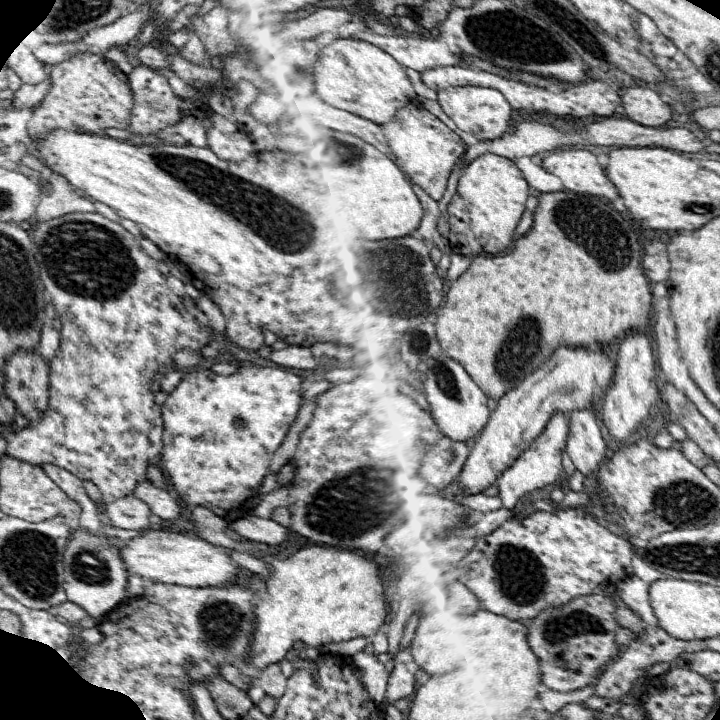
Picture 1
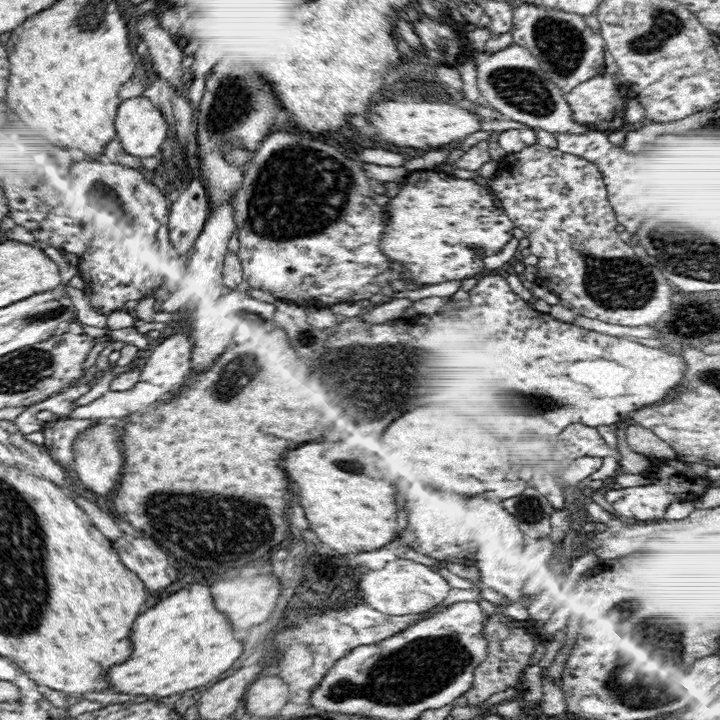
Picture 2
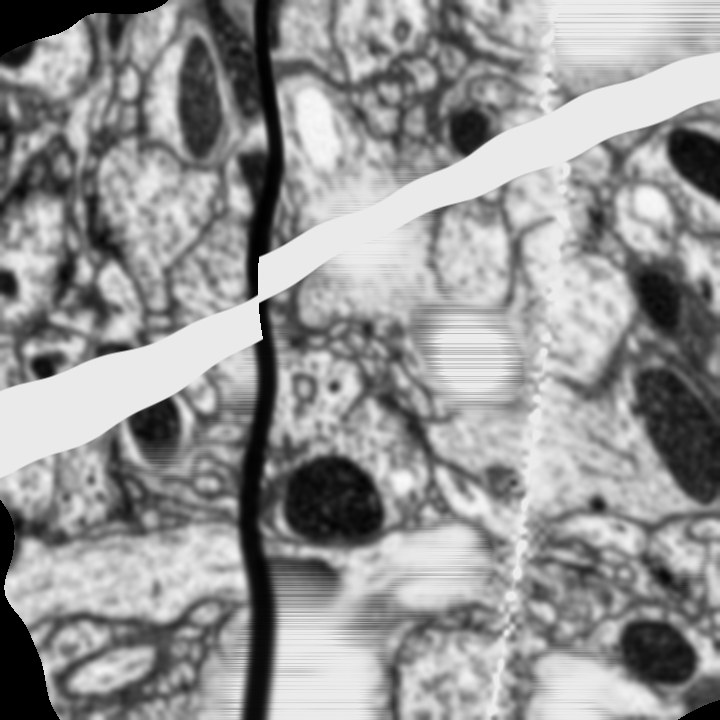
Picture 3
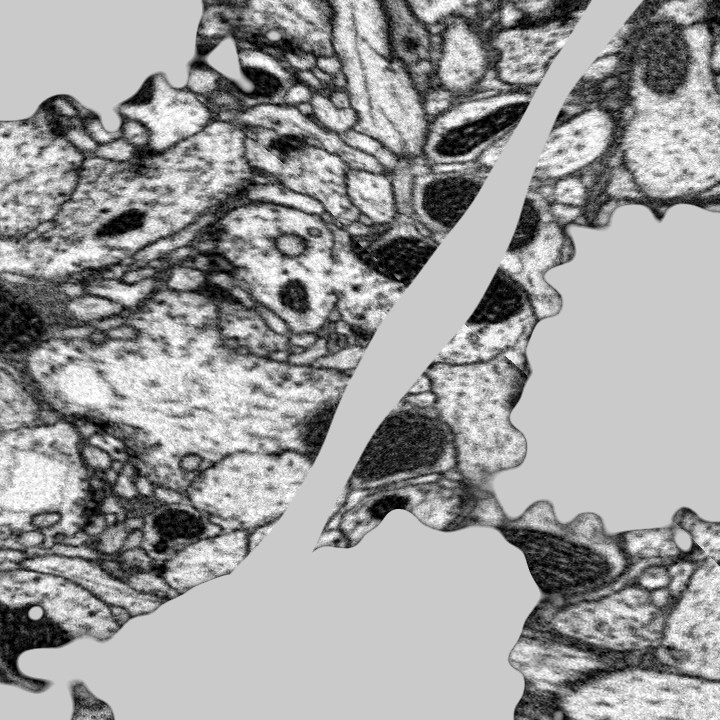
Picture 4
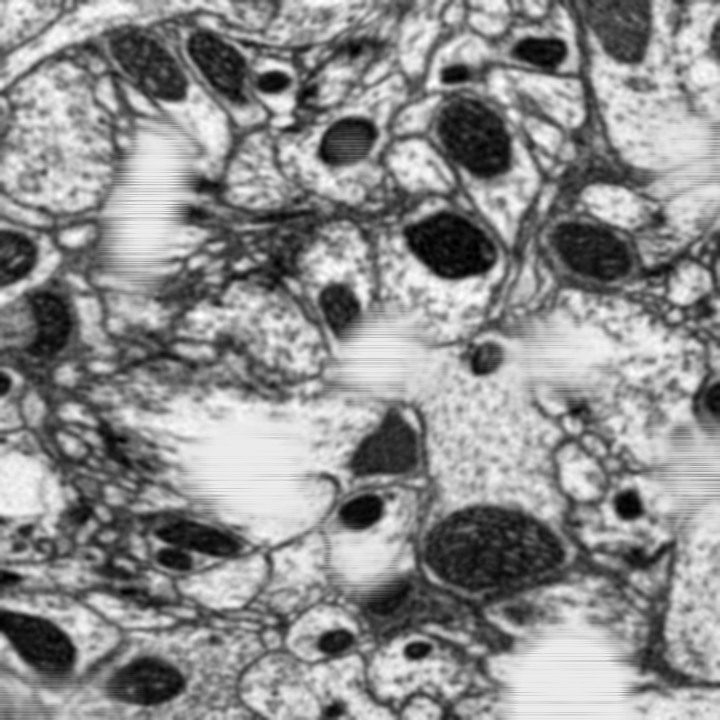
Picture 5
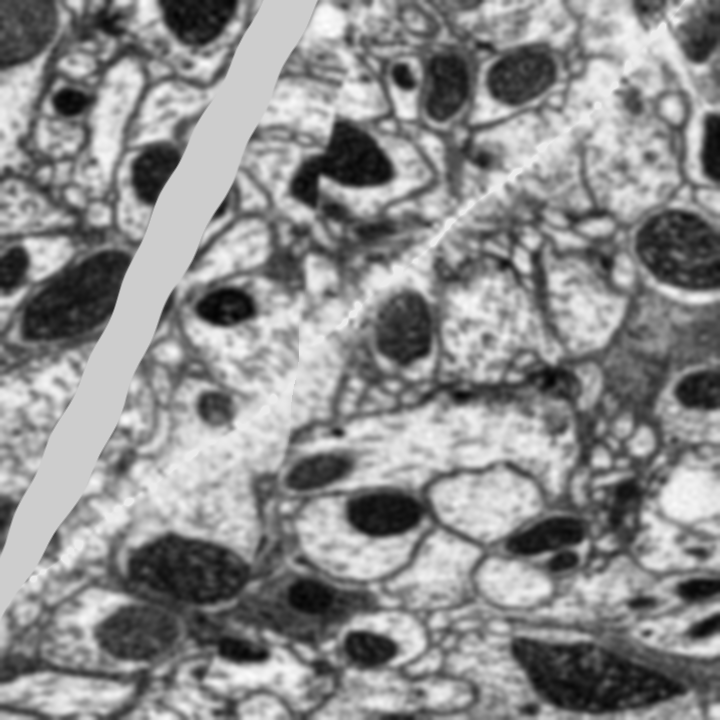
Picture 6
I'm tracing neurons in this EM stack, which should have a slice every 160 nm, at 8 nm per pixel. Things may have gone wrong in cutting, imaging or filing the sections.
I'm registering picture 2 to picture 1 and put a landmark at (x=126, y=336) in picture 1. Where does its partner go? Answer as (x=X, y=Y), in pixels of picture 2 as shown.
(x=566, y=253)

